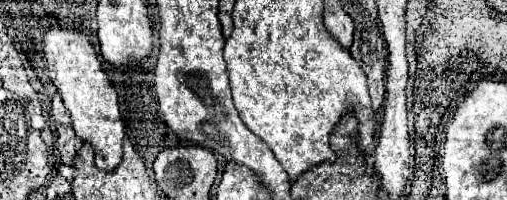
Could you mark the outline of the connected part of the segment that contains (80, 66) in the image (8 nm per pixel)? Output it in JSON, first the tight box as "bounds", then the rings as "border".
{"bounds":[43,27,125,171],"border":[[[53,27],[43,37],[43,52],[48,62],[49,77],[63,97],[63,103],[73,119],[75,135],[89,143],[95,151],[95,163],[101,171],[113,171],[123,159],[123,137],[125,127],[119,115],[117,93],[101,67],[97,51],[87,35],[75,29]]]}

